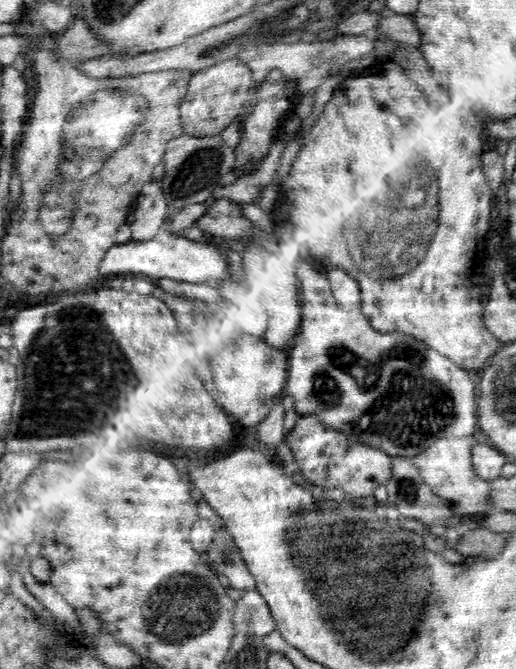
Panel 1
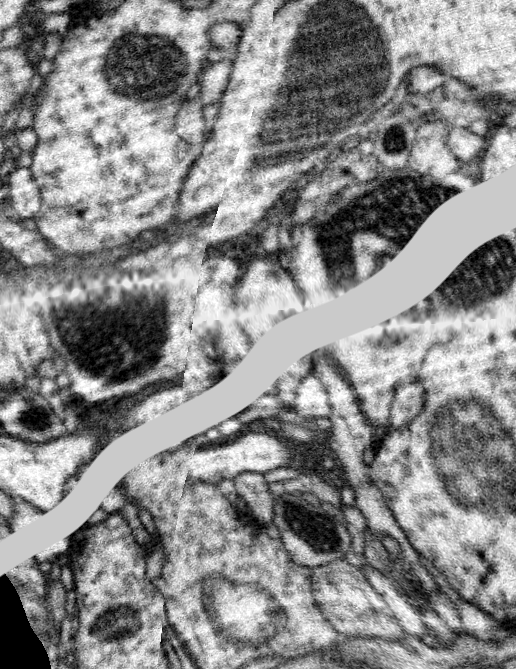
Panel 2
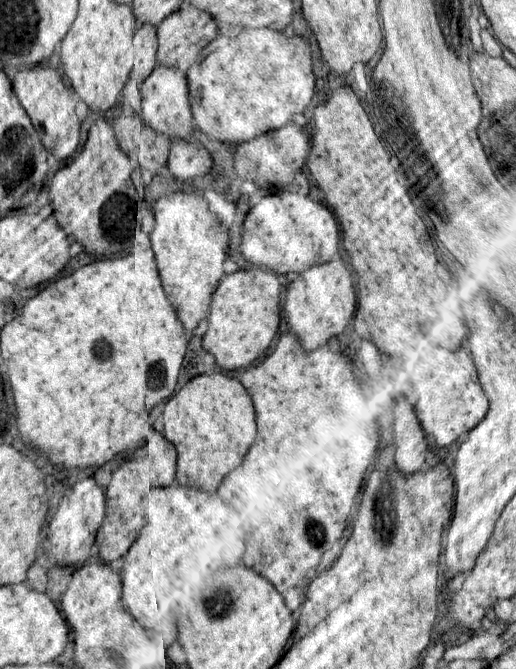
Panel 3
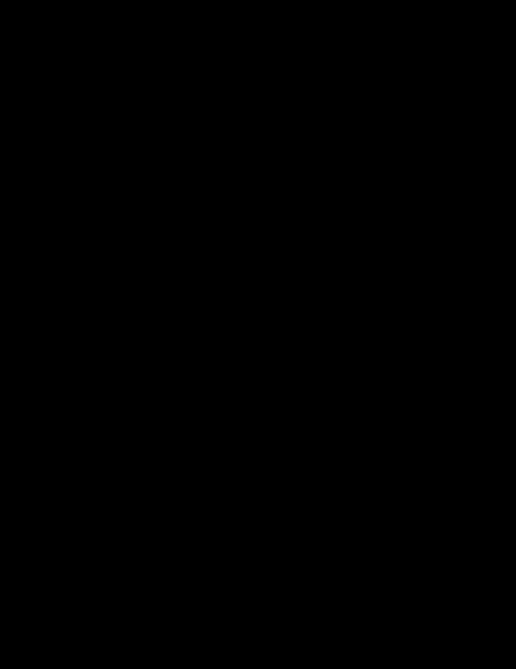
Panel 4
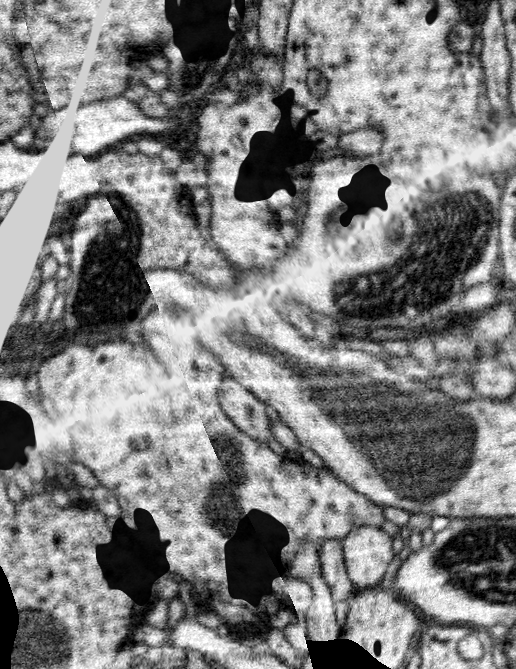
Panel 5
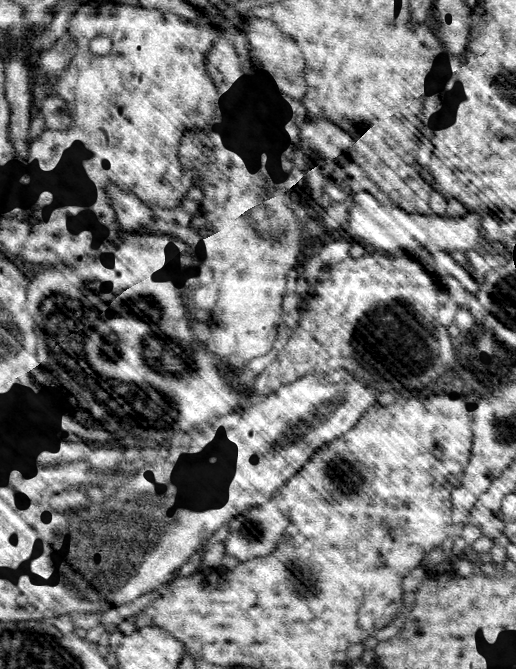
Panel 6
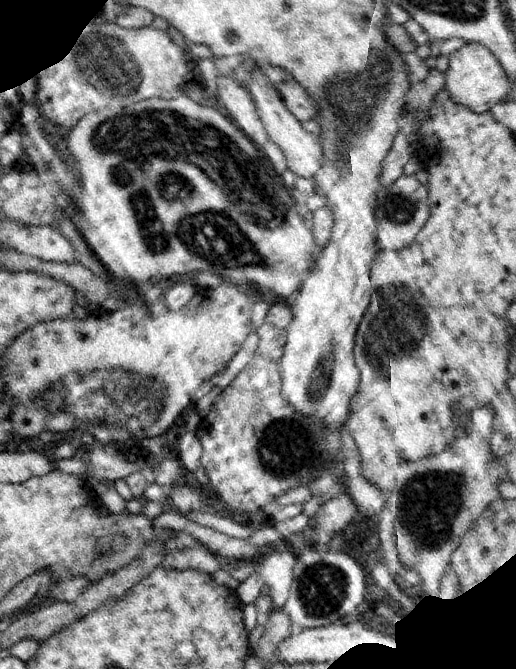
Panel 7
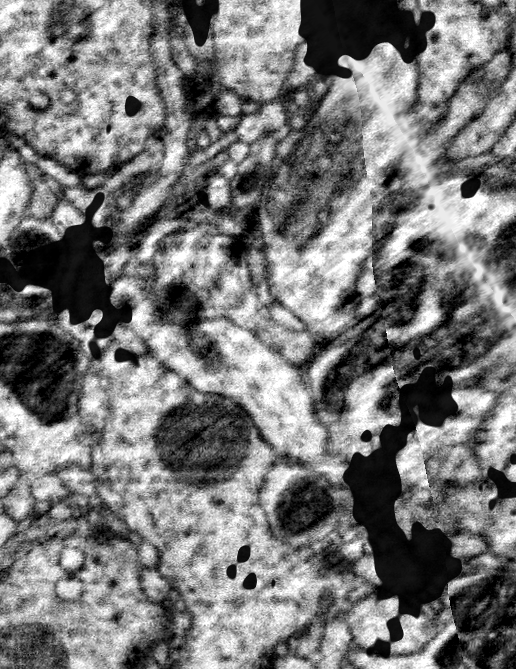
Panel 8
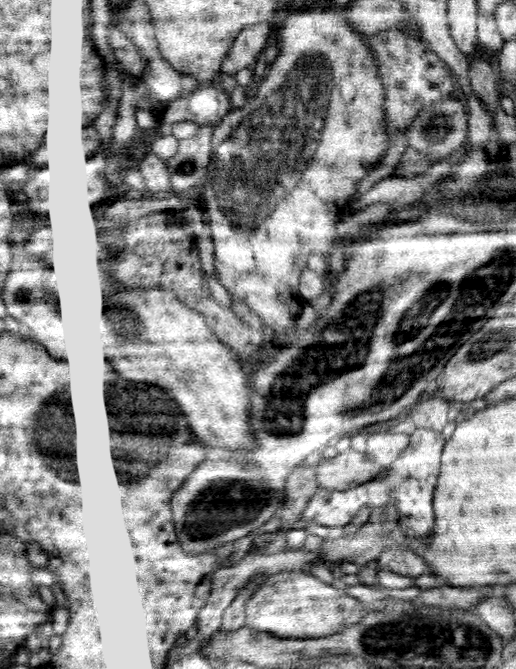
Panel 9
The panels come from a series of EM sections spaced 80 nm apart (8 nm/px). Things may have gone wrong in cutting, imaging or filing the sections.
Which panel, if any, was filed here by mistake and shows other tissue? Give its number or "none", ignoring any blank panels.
3

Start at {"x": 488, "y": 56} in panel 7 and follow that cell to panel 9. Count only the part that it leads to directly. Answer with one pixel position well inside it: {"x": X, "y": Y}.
{"x": 290, "y": 604}

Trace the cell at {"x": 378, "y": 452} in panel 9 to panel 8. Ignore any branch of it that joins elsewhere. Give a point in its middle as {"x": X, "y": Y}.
{"x": 472, "y": 402}

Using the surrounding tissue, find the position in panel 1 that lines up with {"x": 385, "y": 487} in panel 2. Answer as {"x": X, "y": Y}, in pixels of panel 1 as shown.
{"x": 287, "y": 220}

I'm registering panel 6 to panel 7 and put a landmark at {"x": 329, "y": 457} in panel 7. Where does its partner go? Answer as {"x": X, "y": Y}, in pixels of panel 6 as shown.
{"x": 413, "y": 372}

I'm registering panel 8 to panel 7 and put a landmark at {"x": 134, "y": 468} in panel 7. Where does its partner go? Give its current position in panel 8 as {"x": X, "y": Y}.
{"x": 248, "y": 158}

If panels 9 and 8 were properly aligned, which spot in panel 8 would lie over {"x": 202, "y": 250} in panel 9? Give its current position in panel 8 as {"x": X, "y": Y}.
{"x": 253, "y": 276}

